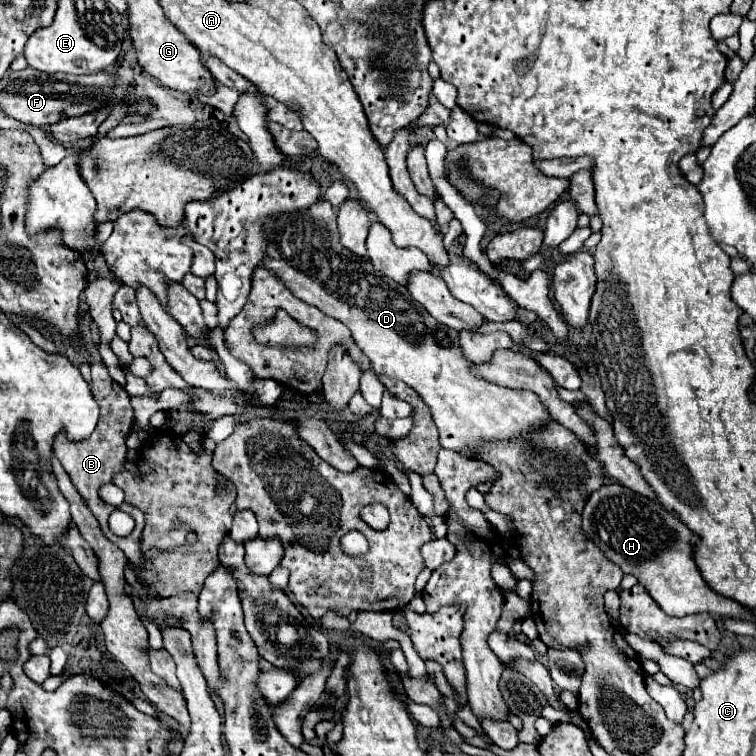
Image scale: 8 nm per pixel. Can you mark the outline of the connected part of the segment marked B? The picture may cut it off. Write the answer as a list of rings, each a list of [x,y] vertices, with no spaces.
[[[92,363],[92,395],[94,399],[100,403],[100,421],[94,429],[94,433],[86,439],[86,441],[70,441],[66,437],[66,433],[58,433],[58,437],[54,437],[54,453],[56,457],[60,459],[62,467],[66,469],[66,473],[70,475],[72,483],[76,485],[76,489],[82,493],[82,497],[86,499],[88,507],[92,509],[94,517],[98,519],[100,527],[102,527],[102,533],[114,543],[118,545],[124,555],[128,557],[128,561],[134,565],[134,573],[138,577],[138,561],[142,561],[142,551],[140,551],[140,537],[142,537],[142,529],[144,529],[144,515],[134,509],[132,505],[120,505],[118,509],[126,511],[128,515],[134,517],[136,521],[136,527],[134,531],[128,535],[128,537],[116,537],[110,529],[108,529],[108,515],[114,511],[114,505],[108,505],[106,501],[100,499],[100,487],[112,483],[114,479],[114,473],[126,469],[126,457],[128,457],[128,447],[126,447],[126,437],[132,433],[132,427],[134,427],[134,411],[132,411],[132,405],[130,405],[130,395],[126,393],[126,389],[116,383],[110,373],[108,373],[108,367],[104,363]]]

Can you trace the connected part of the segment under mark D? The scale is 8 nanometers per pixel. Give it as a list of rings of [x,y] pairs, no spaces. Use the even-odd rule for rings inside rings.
[[[318,201],[302,213],[272,217],[266,221],[266,231],[268,249],[264,255],[264,265],[272,269],[298,299],[342,321],[350,329],[356,345],[370,359],[378,377],[400,379],[422,397],[422,401],[430,407],[442,447],[452,451],[474,451],[478,455],[490,443],[526,437],[530,433],[546,429],[548,423],[552,423],[548,409],[542,405],[542,401],[538,401],[536,393],[498,387],[472,373],[468,369],[468,361],[462,357],[458,331],[430,317],[430,313],[426,313],[426,309],[422,309],[422,305],[412,299],[404,285],[378,273],[368,259],[358,257],[342,247],[338,241],[336,209],[328,201]]]

